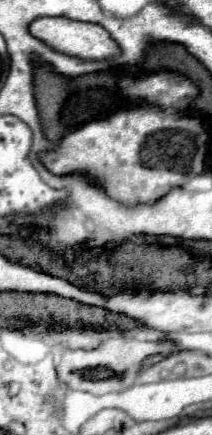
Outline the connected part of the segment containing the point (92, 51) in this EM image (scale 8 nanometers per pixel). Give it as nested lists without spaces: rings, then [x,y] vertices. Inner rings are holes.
[[[41,17],[31,23],[29,31],[55,51],[81,59],[109,59],[119,53],[117,43],[95,23],[73,21],[67,17]]]

